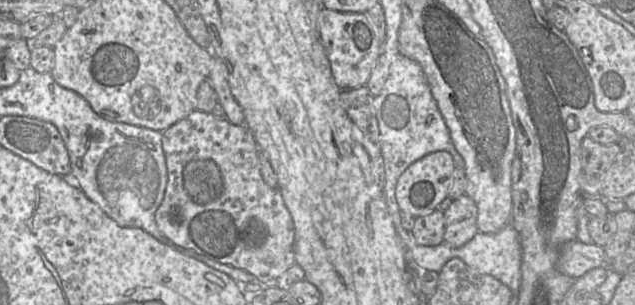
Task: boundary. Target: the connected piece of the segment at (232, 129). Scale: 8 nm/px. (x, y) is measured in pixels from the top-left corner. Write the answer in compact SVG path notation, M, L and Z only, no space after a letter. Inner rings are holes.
M195 109L188 116L162 132L162 149L167 168L167 184L162 202L155 212L155 221L159 232L174 243L192 249L197 254L210 260L247 271L262 283L267 284L268 288L277 287L278 279L285 278L289 268L295 264L294 222L278 187L268 186L262 178L258 161L260 149L248 127L233 125L228 120L215 117L211 112L202 112Z

